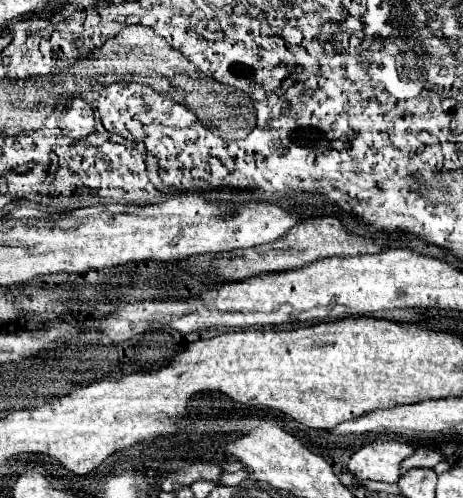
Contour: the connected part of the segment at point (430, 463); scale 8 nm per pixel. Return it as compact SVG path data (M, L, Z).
M419 448L413 456L409 456L401 462L401 476L405 472L409 472L411 468L435 468L439 462L443 462L441 454L427 450L427 448Z

